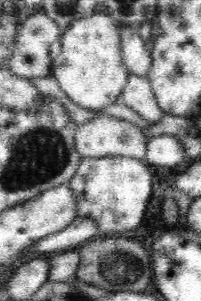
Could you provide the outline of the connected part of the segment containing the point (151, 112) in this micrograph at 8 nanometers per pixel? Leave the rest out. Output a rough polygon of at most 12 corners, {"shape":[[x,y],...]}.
{"shape":[[129,75],[119,100],[151,124],[161,121],[148,76]]}

